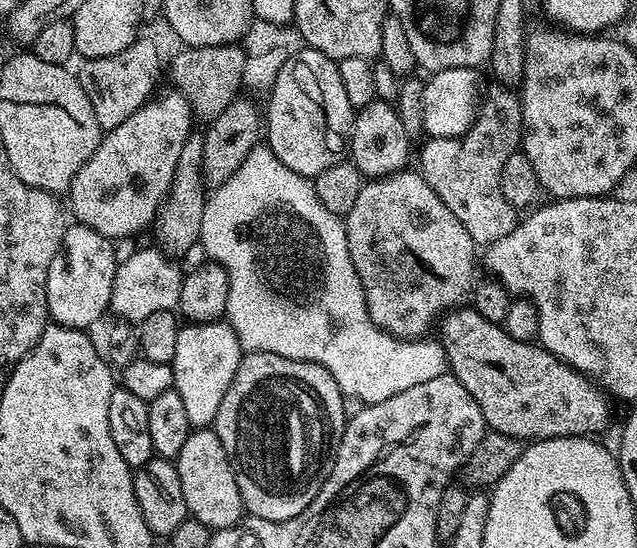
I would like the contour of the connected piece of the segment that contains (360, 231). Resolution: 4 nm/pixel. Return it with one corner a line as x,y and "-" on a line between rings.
399,172
377,180
367,181
360,188
360,196
356,196
356,204
352,207
352,212
348,212
344,218
348,223
348,237
351,247
358,246
374,246
374,258
354,258
354,267
360,276
362,286
366,290
366,311
370,314
370,318
377,326
386,331
387,334
394,335
395,338
403,340
418,340
430,330
430,325
437,323
447,312
453,311
455,308
463,305
462,297
471,293
472,287
475,285
474,278
474,250
476,244
468,236
468,232
460,224
460,220
456,220
456,216
452,216
452,212
448,212
448,208
440,200
440,196
436,196
436,192
432,192
432,188
426,183
421,173

